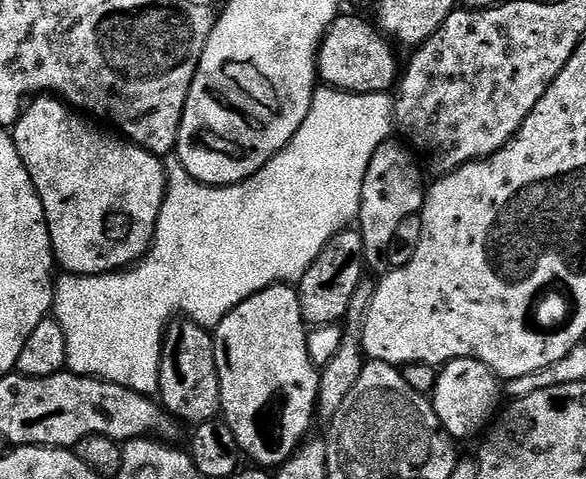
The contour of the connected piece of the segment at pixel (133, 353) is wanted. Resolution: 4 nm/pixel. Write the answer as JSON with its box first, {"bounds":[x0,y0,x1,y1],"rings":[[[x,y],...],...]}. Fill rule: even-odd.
{"bounds":[53,85,395,396],"rings":[[[323,85],[316,90],[309,109],[309,117],[305,117],[301,129],[297,129],[297,133],[286,147],[280,149],[253,178],[245,180],[244,183],[229,183],[226,187],[216,187],[210,183],[203,183],[200,179],[194,179],[178,158],[171,157],[171,160],[168,158],[165,163],[167,192],[163,198],[159,220],[155,226],[155,242],[151,244],[147,254],[134,265],[118,271],[109,271],[100,275],[63,273],[58,276],[55,285],[53,315],[59,320],[59,324],[67,334],[67,367],[74,374],[107,379],[110,383],[120,383],[121,386],[133,389],[142,395],[154,396],[159,389],[159,366],[163,360],[163,336],[167,333],[168,323],[172,322],[176,316],[180,313],[193,313],[194,318],[199,321],[207,321],[207,318],[211,318],[212,324],[221,322],[241,301],[248,299],[250,295],[255,295],[256,292],[263,291],[264,288],[280,281],[298,280],[307,272],[309,265],[313,265],[313,261],[317,261],[321,249],[325,249],[328,241],[338,231],[350,228],[358,220],[366,171],[370,167],[370,161],[378,146],[386,139],[392,138],[394,117],[395,109],[390,94],[377,91],[343,91],[338,87]]]}

